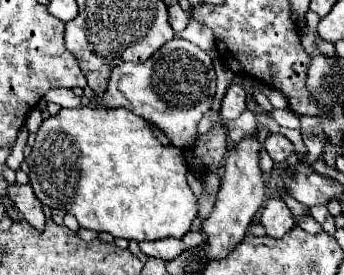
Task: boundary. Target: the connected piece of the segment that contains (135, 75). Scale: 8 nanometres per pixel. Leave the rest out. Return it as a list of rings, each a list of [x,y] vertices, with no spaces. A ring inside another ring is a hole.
[[[172,38],[170,42],[166,42],[160,50],[156,50],[146,62],[142,64],[132,64],[132,62],[122,62],[118,66],[112,68],[110,80],[108,80],[108,90],[104,94],[94,94],[92,90],[88,90],[88,86],[84,88],[84,96],[98,108],[128,108],[130,112],[138,114],[140,118],[152,122],[154,126],[158,126],[174,146],[178,146],[180,150],[190,150],[198,138],[198,122],[204,114],[210,112],[212,108],[212,100],[216,94],[216,72],[212,66],[212,58],[202,52],[196,44],[188,42],[188,40],[180,40],[180,38]]]

